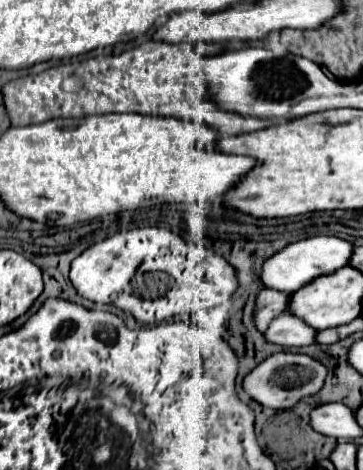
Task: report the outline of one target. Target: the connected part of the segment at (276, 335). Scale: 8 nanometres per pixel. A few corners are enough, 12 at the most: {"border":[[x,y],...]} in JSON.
{"border":[[292,313],[266,329],[266,339],[284,347],[314,345],[318,329]]}

